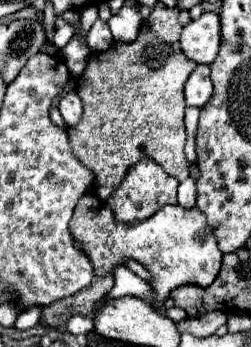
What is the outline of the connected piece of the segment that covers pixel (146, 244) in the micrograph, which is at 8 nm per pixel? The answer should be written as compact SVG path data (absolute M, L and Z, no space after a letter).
M88 193L84 195L70 219L70 233L74 241L82 245L82 251L88 255L94 273L98 277L112 273L116 265L122 265L126 259L136 259L152 273L152 289L156 293L156 303L162 305L170 291L180 285L200 285L208 287L216 273L220 271L222 251L212 229L206 223L204 213L196 207L186 209L182 205L166 205L154 213L148 221L136 221L136 225L120 225L114 221L112 211L102 205L102 201Z

